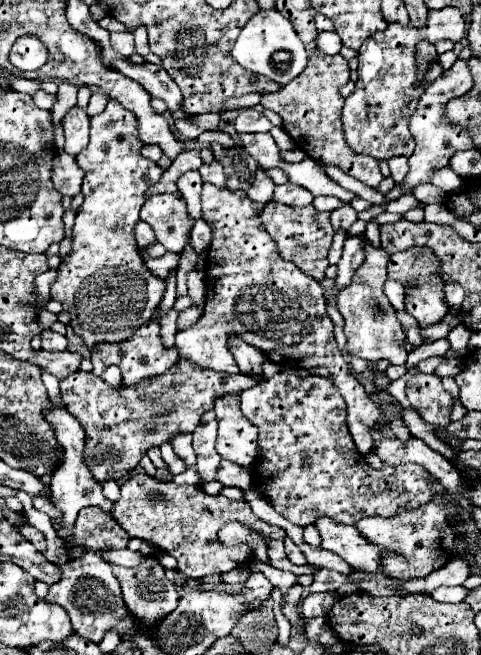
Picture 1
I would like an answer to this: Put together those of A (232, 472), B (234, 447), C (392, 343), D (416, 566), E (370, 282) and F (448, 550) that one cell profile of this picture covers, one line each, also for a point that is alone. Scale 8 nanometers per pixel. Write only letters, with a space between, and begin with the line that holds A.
A
B
C E
D F

